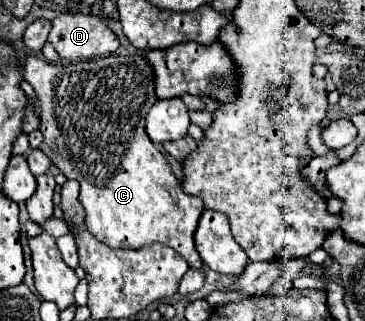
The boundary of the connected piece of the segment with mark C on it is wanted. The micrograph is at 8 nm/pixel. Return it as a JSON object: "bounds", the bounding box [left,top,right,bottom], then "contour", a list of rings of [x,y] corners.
{"bounds":[24,55,204,267],"contour":[[[110,55],[110,57],[104,57],[104,59],[92,59],[92,61],[82,61],[82,63],[46,63],[44,59],[38,59],[38,57],[28,57],[26,59],[26,65],[24,65],[24,79],[34,87],[36,95],[40,97],[42,101],[42,117],[40,117],[40,131],[44,133],[44,141],[40,145],[40,149],[48,151],[48,155],[52,157],[52,163],[68,177],[68,179],[76,179],[80,183],[80,201],[86,209],[86,225],[90,229],[92,235],[96,235],[100,241],[104,241],[106,245],[110,247],[142,247],[142,245],[148,245],[148,243],[164,243],[168,247],[172,247],[174,251],[178,251],[188,263],[190,267],[202,267],[202,259],[198,255],[198,251],[194,249],[194,231],[196,231],[196,225],[198,225],[198,219],[204,211],[204,203],[202,199],[198,197],[190,197],[182,191],[182,185],[178,183],[176,175],[172,173],[172,167],[170,163],[166,161],[166,157],[154,147],[154,143],[150,141],[150,137],[146,135],[146,111],[150,111],[150,107],[158,101],[156,97],[156,91],[154,91],[154,71],[148,63],[148,59],[144,55]]]}

